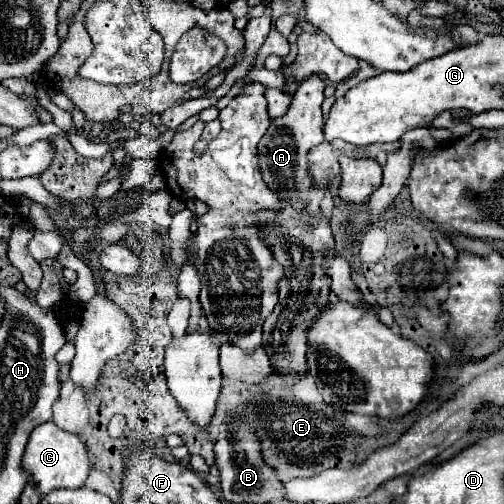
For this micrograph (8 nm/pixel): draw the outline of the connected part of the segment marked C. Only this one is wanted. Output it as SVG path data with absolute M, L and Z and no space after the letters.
M44 422L36 426L30 434L22 468L30 474L32 484L40 494L48 494L56 488L80 488L90 472L90 462L86 454L86 446L80 442L76 434L70 434L62 428L58 428L54 422Z

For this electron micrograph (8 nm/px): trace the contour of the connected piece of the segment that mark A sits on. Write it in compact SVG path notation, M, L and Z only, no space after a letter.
M314 74L306 80L302 80L294 98L292 98L288 112L282 118L272 120L268 132L264 134L264 138L258 144L260 172L264 176L264 182L268 184L268 188L272 188L278 194L278 198L282 202L288 202L288 204L304 202L308 190L314 188L312 176L308 172L310 162L306 156L308 156L310 148L324 142L324 134L322 134L324 94L322 92L324 92L324 80L320 76Z

